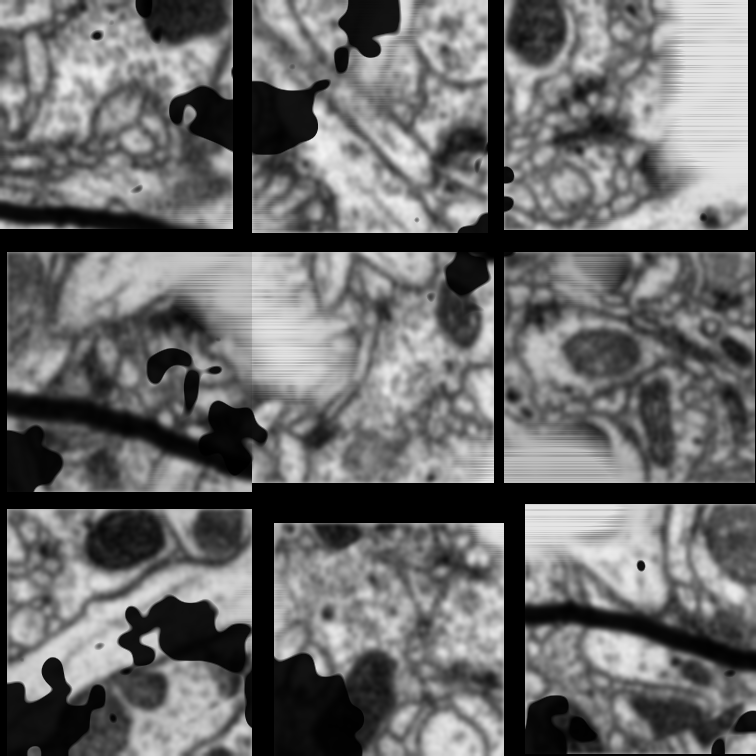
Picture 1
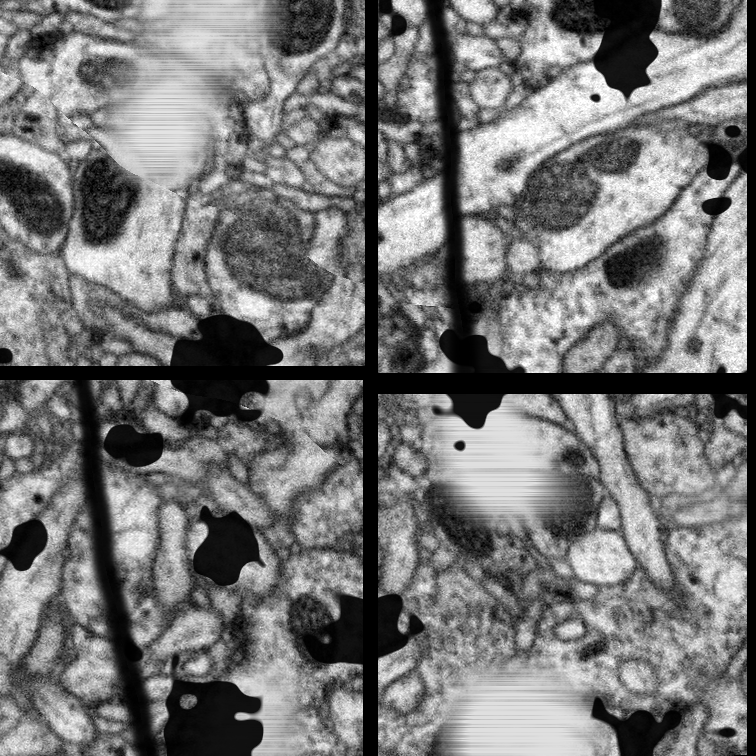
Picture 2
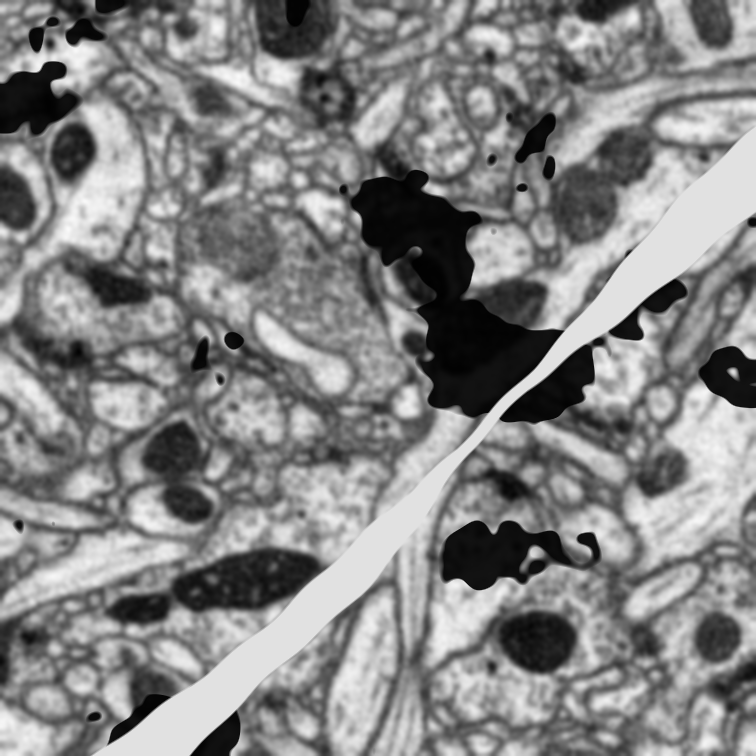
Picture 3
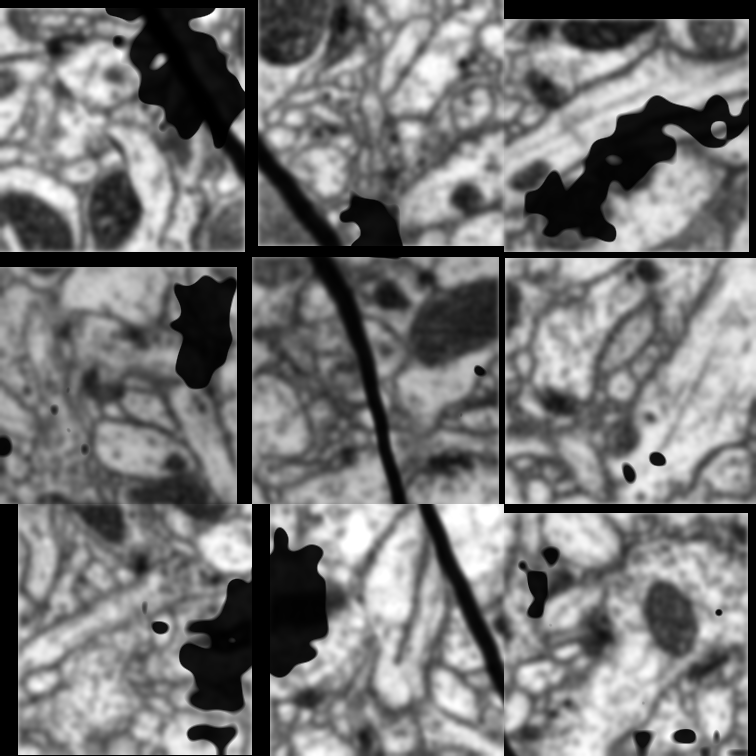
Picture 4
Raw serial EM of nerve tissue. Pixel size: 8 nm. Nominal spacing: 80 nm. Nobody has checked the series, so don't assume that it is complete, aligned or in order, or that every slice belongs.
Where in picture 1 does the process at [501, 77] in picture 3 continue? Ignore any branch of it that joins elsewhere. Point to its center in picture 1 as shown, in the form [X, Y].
[26, 627]

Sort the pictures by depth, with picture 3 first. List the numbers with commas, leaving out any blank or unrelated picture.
3, 4, 2, 1

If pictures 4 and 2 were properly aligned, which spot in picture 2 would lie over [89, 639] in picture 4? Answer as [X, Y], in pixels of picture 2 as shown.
[447, 647]

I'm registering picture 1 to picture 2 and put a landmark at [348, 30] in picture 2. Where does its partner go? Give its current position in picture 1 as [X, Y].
[583, 48]

